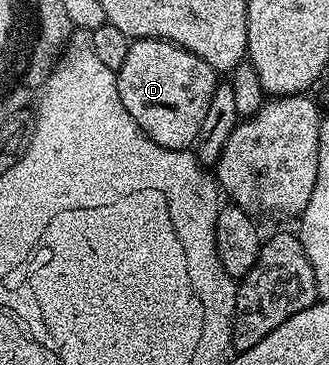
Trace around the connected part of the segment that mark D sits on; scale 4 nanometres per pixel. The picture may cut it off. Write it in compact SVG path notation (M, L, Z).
M167 39L134 40L129 54L125 57L125 65L121 65L117 73L117 89L121 93L125 109L129 109L129 117L137 121L139 128L154 143L174 151L190 148L198 139L201 125L205 121L205 113L209 113L216 86L217 72L205 60L189 53L184 47L178 47L176 43L170 43Z

